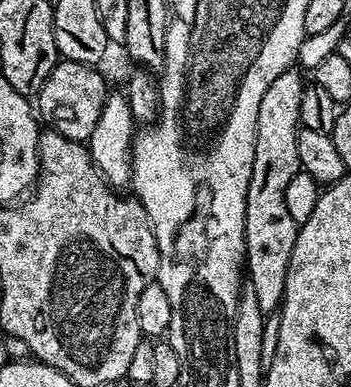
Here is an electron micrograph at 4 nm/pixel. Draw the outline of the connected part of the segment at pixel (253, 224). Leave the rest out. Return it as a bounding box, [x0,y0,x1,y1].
[245,70,305,316]

